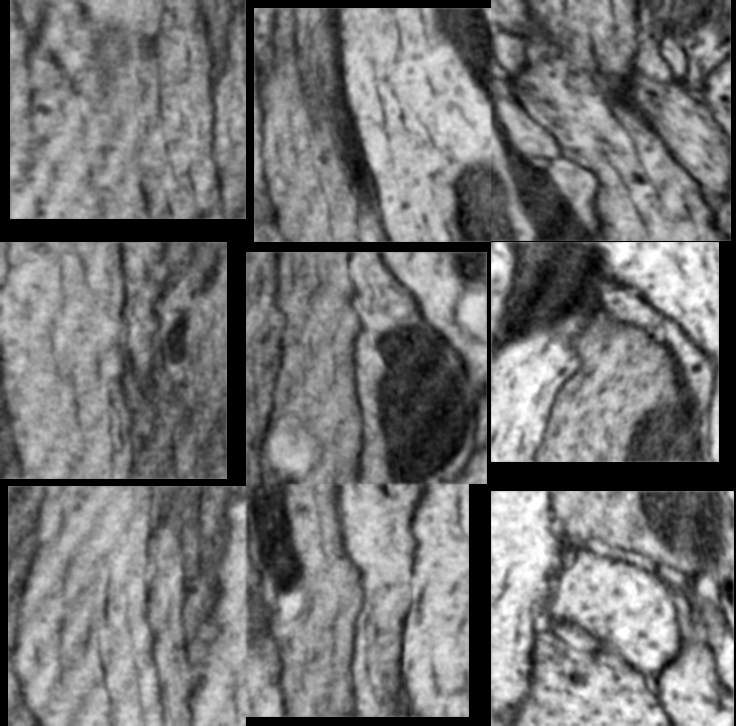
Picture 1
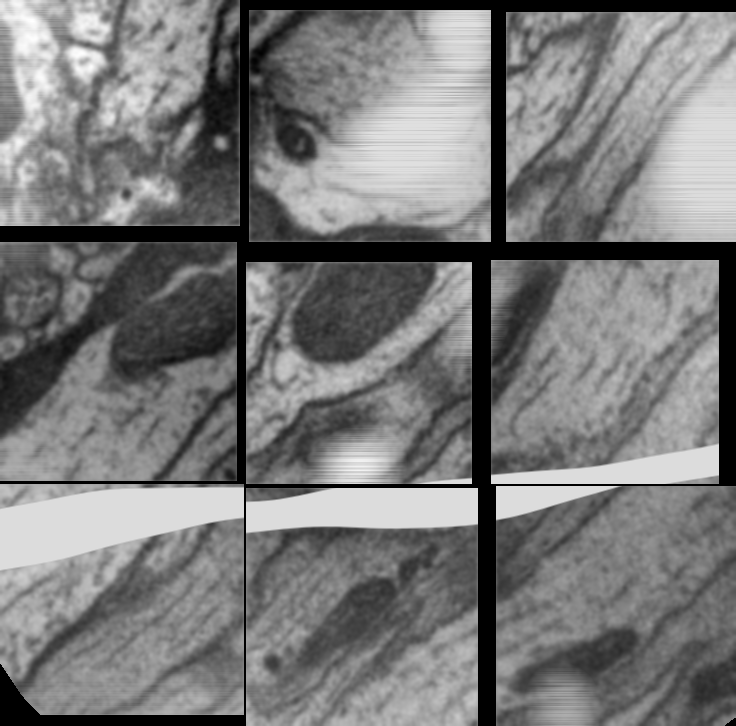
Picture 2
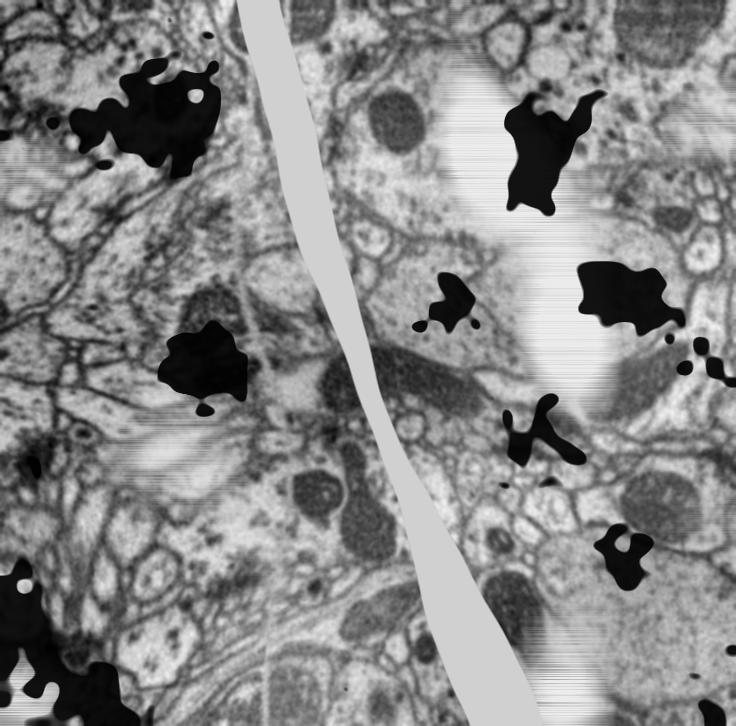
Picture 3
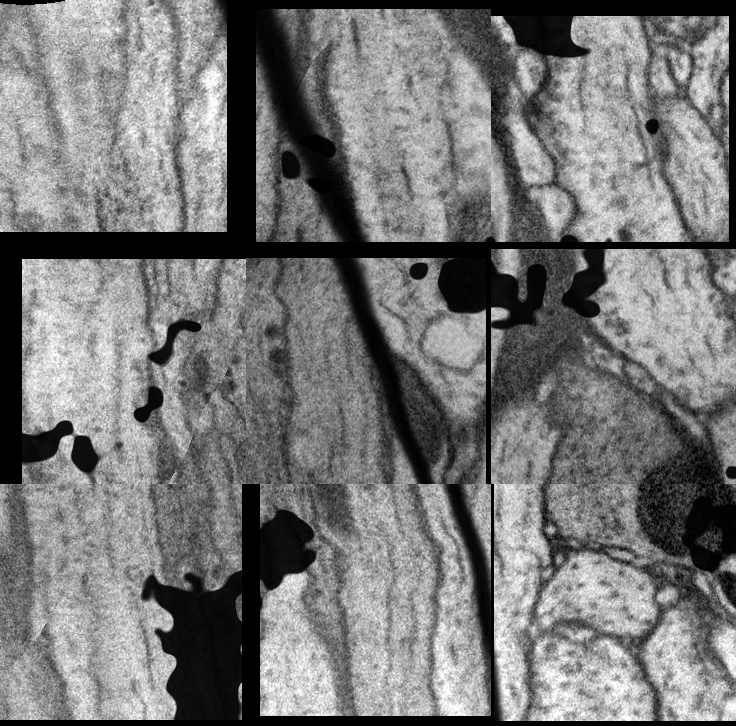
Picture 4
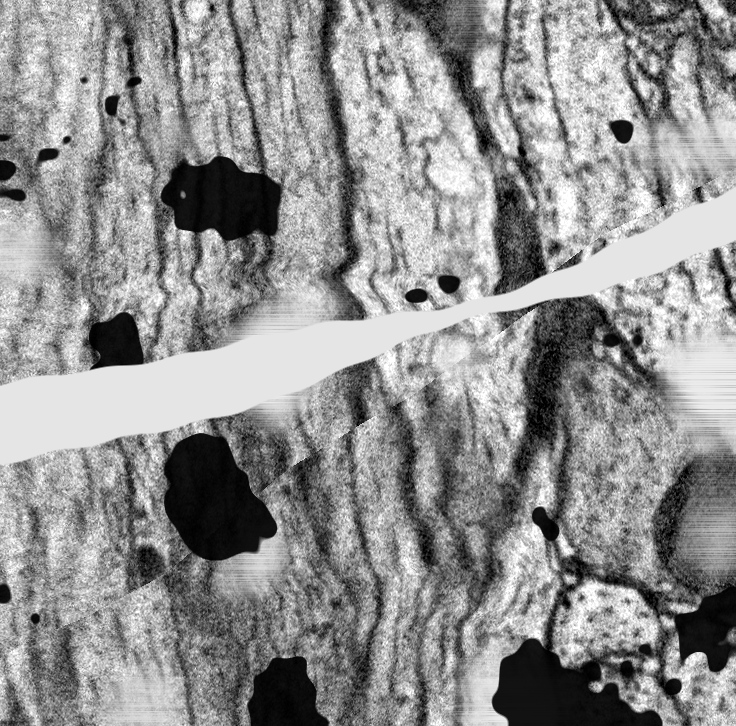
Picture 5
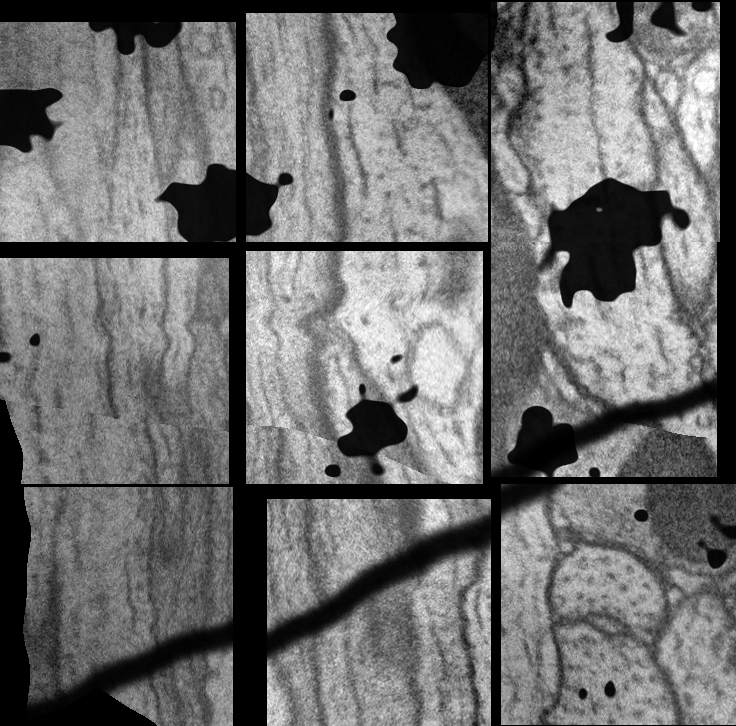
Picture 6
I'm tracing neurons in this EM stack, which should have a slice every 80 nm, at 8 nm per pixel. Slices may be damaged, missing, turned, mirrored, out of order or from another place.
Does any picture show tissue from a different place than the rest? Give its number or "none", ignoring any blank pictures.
3

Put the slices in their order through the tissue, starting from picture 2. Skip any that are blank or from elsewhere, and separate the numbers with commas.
2, 1, 4, 6, 5

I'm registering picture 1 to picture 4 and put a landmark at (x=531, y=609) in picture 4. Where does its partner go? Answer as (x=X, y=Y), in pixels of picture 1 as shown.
(x=533, y=607)

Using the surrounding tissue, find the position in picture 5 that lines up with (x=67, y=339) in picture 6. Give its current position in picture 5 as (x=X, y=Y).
(x=53, y=306)

